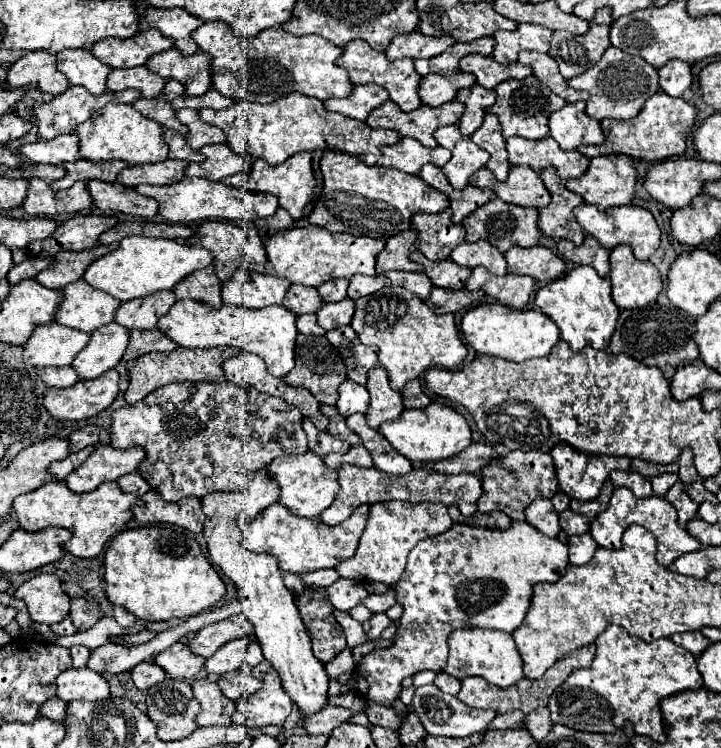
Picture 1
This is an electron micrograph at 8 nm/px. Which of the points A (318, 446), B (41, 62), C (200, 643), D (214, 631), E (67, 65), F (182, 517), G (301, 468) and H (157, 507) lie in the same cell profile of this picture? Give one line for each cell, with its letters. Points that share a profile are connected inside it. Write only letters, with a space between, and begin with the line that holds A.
A
B
C D
E
F H
G

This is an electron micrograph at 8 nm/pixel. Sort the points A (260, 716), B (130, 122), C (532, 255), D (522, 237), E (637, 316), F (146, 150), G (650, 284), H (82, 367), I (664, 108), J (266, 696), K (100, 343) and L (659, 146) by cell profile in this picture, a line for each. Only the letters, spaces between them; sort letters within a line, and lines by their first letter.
A J
B F
C
D
E
G
H K
I L

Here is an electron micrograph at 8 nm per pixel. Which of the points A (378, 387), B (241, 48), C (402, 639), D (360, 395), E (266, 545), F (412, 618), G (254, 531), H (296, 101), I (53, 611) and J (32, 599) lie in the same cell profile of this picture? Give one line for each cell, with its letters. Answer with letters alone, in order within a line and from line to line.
A
B
C F
D
E G
H
I J

